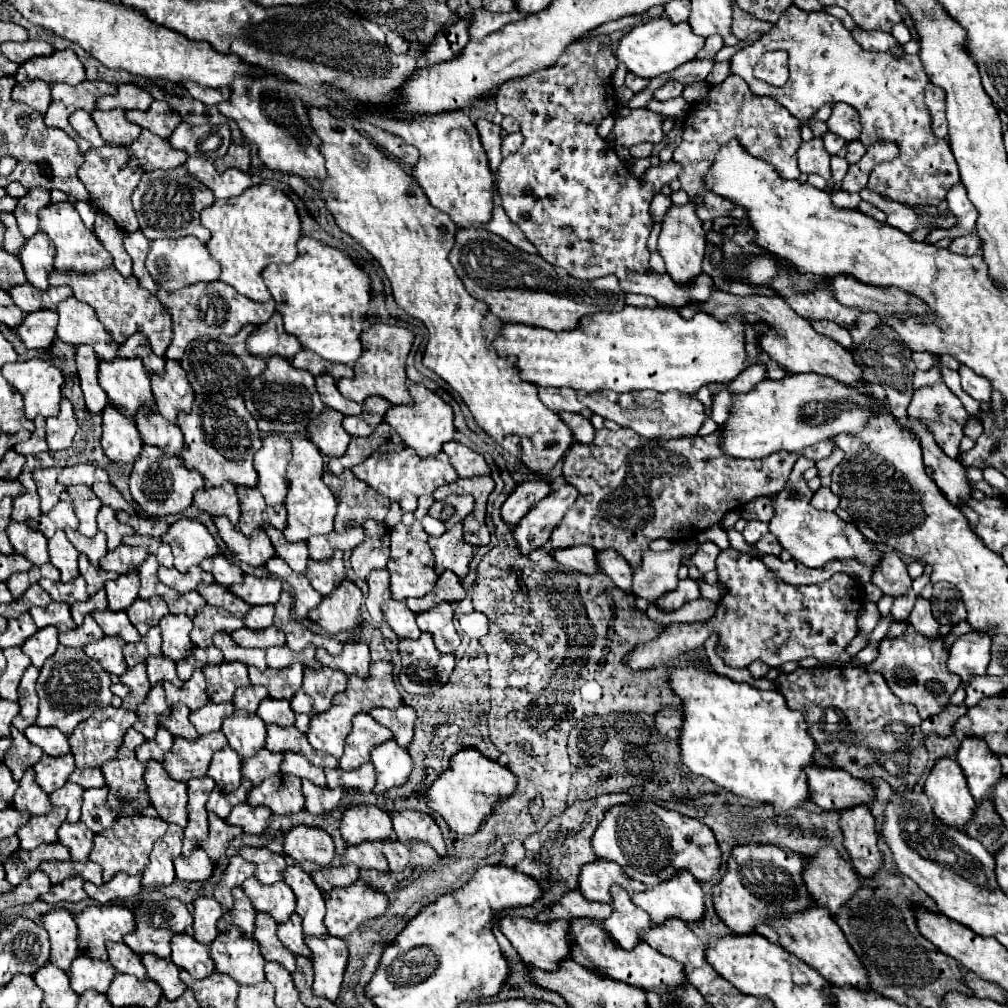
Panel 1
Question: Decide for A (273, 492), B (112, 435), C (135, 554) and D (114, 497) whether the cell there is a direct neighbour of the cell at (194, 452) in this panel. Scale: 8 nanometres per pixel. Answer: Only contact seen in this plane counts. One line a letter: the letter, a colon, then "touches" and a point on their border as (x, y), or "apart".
A: touches (253, 460)
B: apart
C: apart
D: apart

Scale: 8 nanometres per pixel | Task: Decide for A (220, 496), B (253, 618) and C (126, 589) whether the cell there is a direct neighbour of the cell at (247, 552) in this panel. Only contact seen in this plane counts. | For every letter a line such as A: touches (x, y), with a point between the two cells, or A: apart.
A: touches (227, 519)
B: apart
C: apart

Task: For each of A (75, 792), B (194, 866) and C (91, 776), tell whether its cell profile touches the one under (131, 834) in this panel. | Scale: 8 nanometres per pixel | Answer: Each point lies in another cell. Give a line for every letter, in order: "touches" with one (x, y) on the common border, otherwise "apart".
A: apart
B: apart
C: apart

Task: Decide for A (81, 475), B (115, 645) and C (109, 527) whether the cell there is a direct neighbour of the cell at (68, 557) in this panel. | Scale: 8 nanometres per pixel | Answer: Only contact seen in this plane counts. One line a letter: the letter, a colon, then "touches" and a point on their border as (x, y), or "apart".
A: apart
B: apart
C: apart

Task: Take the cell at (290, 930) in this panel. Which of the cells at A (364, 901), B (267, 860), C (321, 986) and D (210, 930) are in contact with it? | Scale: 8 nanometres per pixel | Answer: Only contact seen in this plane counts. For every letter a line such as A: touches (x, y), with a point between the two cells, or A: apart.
A: apart
B: apart
C: touches (307, 946)
D: apart

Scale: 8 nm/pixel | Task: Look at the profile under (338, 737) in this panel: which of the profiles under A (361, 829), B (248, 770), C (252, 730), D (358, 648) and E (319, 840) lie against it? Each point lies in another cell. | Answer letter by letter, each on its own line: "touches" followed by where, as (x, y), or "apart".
A: apart
B: apart
C: apart
D: touches (363, 676)
E: apart

